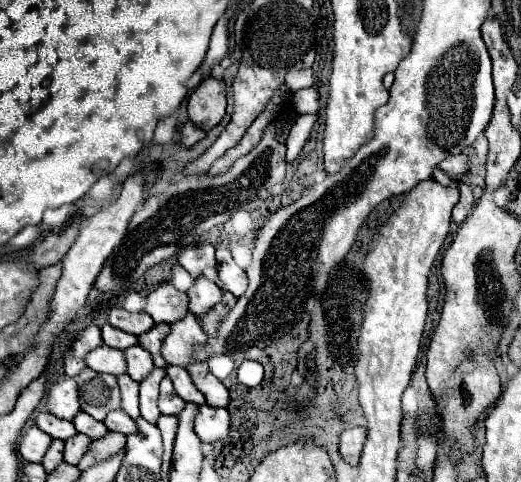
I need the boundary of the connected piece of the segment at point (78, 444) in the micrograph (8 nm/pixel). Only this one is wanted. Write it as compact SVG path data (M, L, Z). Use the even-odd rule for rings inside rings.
M77 433L75 439L67 439L65 441L65 461L69 465L77 465L81 457L85 455L85 451L89 449L89 445L91 445L91 439L81 433Z

